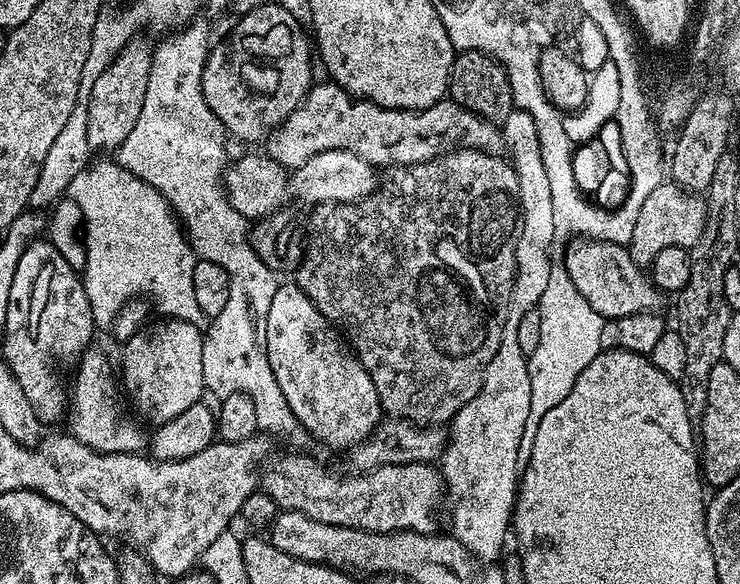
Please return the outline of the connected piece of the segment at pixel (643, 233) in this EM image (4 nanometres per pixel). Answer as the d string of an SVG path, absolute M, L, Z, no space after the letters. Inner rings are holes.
M663 182L647 195L646 202L642 203L638 222L634 222L633 238L626 245L628 253L636 264L651 266L654 257L662 250L666 250L666 246L678 246L690 250L698 242L698 238L702 238L707 209L707 203L699 195L681 190L674 182Z

